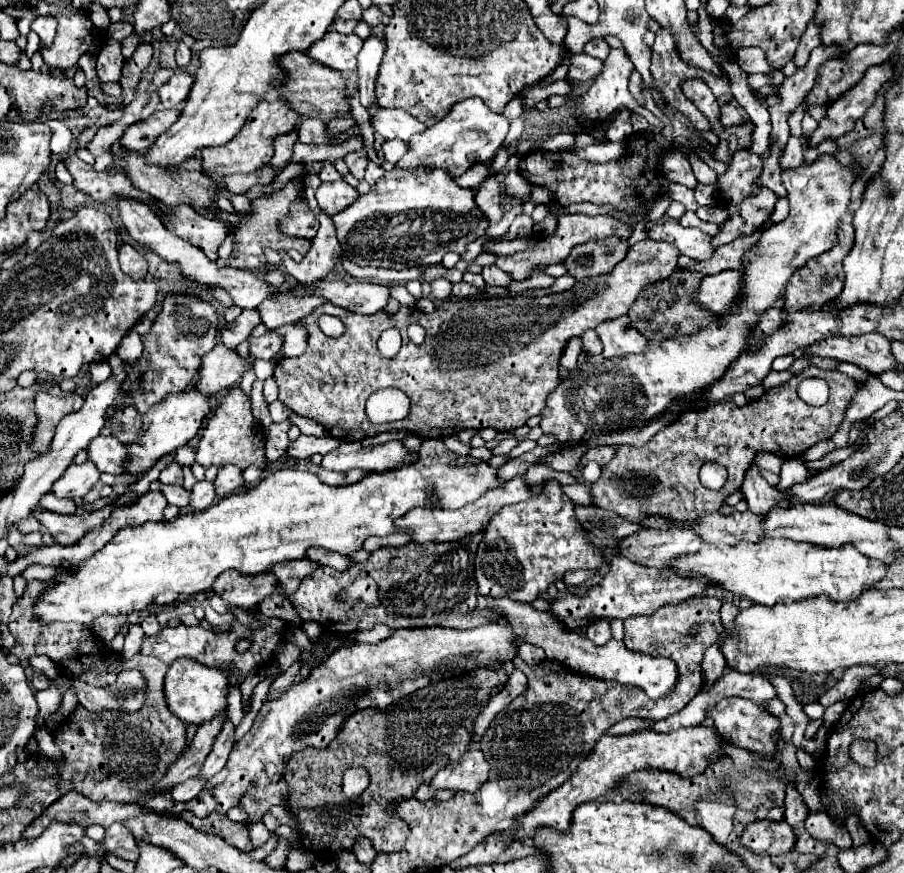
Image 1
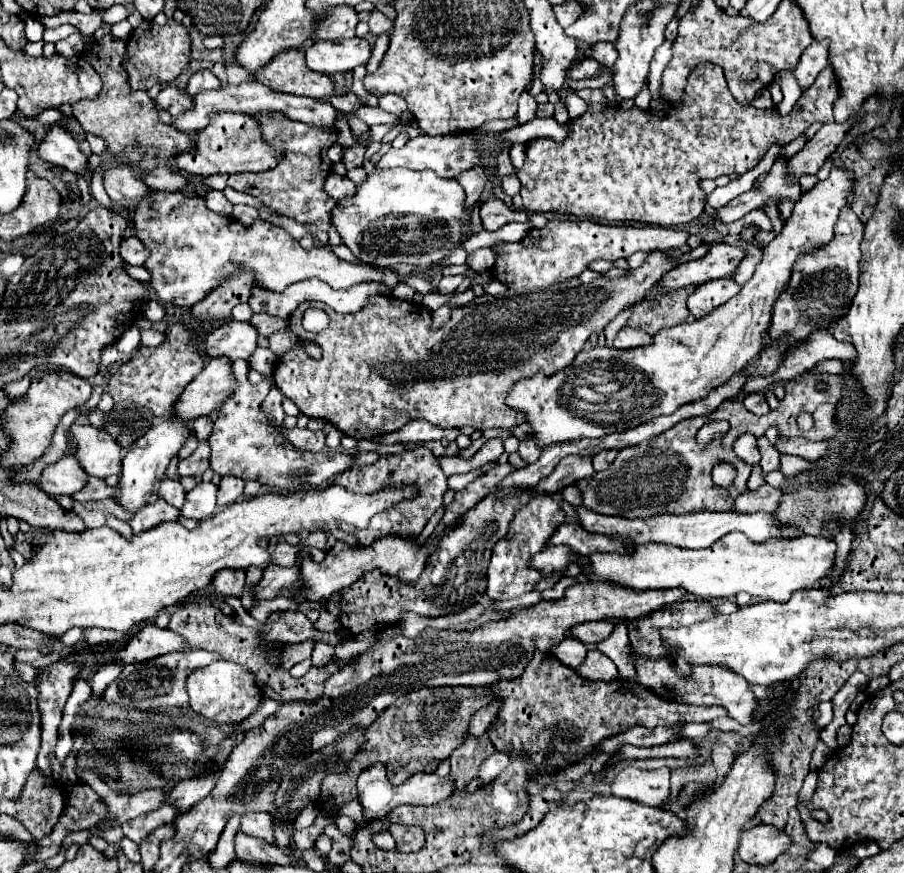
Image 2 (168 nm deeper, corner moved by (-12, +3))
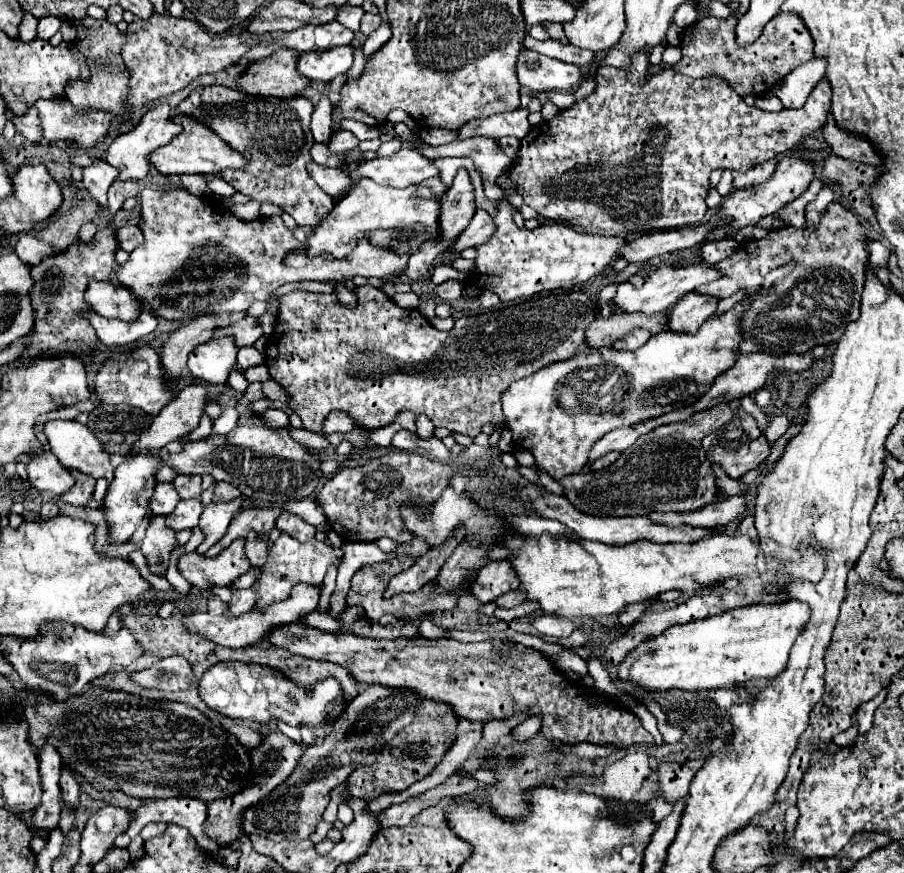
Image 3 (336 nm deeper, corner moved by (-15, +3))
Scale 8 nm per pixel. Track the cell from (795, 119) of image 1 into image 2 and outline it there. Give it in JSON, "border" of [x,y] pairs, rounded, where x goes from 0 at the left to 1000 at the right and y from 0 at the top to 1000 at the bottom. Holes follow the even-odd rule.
{"border":[[[886,155],[882,162],[877,162],[877,164],[873,164],[873,166],[866,166],[866,168],[862,171],[860,180],[864,180],[864,178],[868,178],[868,180],[877,180],[884,171],[888,171],[888,166],[890,166],[890,157]]]}

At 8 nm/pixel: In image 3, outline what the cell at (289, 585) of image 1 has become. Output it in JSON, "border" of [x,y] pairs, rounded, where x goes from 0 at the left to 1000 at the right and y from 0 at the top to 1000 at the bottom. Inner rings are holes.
{"border":[[[281,672],[261,675],[259,684],[254,688],[254,702],[257,704],[268,704],[268,702],[281,698],[281,691],[283,691],[283,675]]]}

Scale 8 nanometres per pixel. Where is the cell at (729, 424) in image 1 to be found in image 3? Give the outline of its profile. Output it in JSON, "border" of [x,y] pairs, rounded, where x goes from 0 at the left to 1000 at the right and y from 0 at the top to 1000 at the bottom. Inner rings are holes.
{"border":[[[796,462],[783,471],[774,471],[765,475],[759,482],[741,485],[741,487],[730,487],[721,491],[717,498],[710,498],[699,512],[695,512],[681,530],[666,540],[646,540],[637,544],[626,544],[619,549],[619,556],[624,558],[624,565],[628,574],[644,588],[650,590],[675,590],[675,592],[695,592],[695,590],[719,590],[723,585],[730,588],[759,588],[759,585],[770,585],[777,583],[783,576],[790,576],[796,572],[796,560],[792,556],[792,544],[783,526],[779,523],[779,512],[777,503],[792,494],[794,489],[805,487],[812,480],[812,468],[805,462]]]}

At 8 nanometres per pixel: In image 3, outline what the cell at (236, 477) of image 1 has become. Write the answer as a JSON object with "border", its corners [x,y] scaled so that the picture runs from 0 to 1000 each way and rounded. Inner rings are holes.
{"border":[[[241,553],[239,562],[237,562],[237,574],[254,574],[254,572],[261,572],[263,567],[265,567],[265,562],[259,556]]]}

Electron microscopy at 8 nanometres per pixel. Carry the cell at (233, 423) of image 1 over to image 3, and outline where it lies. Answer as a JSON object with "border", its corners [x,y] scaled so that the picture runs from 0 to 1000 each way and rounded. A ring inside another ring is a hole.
{"border":[[[277,439],[268,457],[261,459],[263,487],[250,498],[232,498],[221,505],[201,505],[201,519],[186,521],[184,533],[192,535],[201,544],[232,542],[239,551],[250,551],[263,558],[272,569],[319,576],[343,569],[352,560],[354,528],[352,521],[327,507],[316,491],[296,489],[288,475],[277,471],[277,464],[292,455],[288,439]]]}

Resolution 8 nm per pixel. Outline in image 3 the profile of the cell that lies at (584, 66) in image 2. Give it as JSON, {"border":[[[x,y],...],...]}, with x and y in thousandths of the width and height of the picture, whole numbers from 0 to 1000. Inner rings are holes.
{"border":[[[580,56],[573,68],[573,90],[577,97],[577,104],[586,109],[584,120],[585,131],[597,127],[596,115],[593,109],[602,104],[635,104],[646,93],[646,86],[642,77],[633,72],[624,72],[619,68],[611,68],[604,63],[597,63],[593,58]]]}

